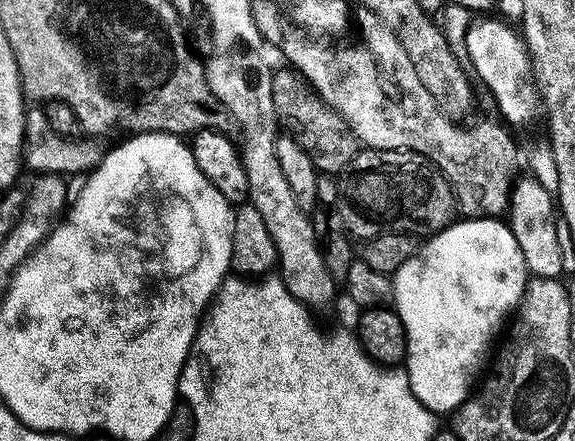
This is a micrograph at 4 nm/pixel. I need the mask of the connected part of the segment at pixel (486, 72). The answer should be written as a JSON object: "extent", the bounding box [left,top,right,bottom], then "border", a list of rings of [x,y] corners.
{"extent":[465,18,541,126],"border":[[[491,18],[480,19],[483,20],[480,24],[479,21],[472,23],[467,32],[465,49],[471,59],[470,67],[474,75],[479,75],[484,86],[495,95],[495,104],[500,112],[498,115],[511,126],[527,124],[535,115],[540,115],[541,99],[533,79],[531,56],[524,44],[524,37],[499,20],[487,19]]]}

